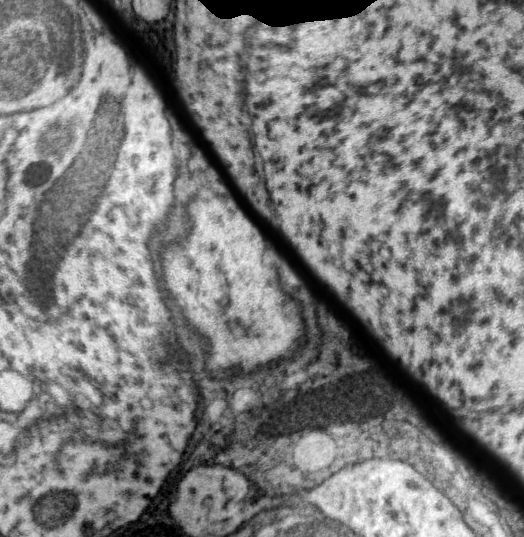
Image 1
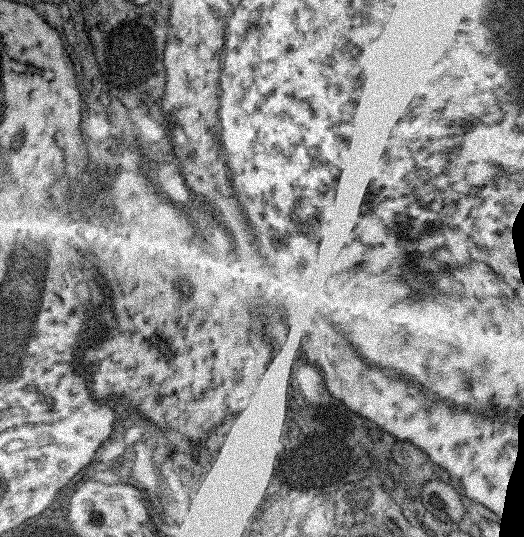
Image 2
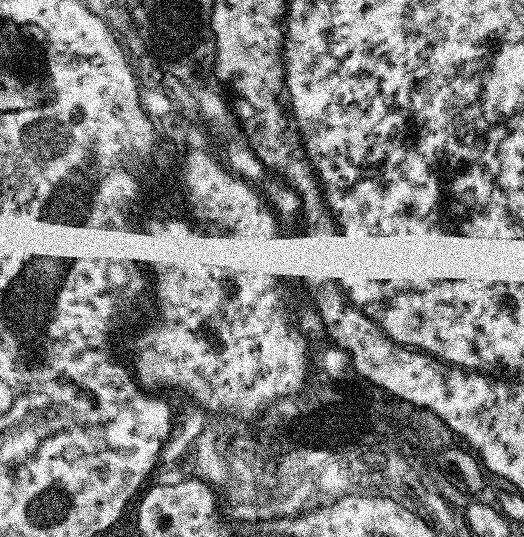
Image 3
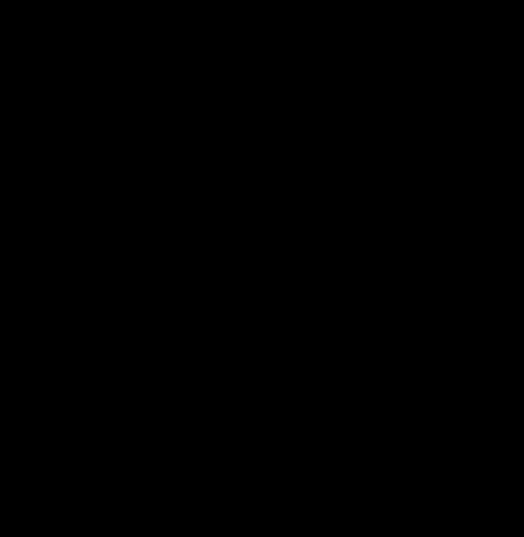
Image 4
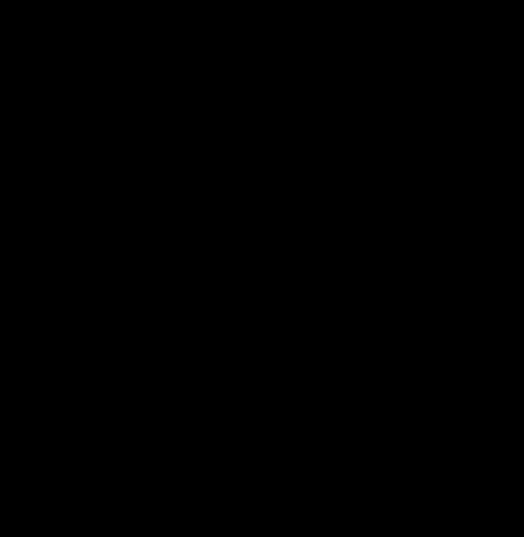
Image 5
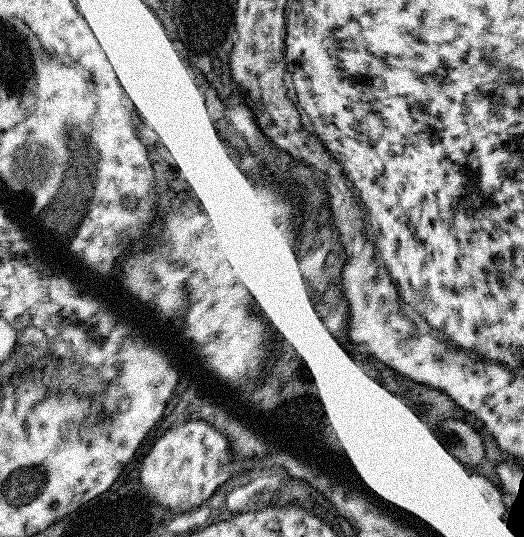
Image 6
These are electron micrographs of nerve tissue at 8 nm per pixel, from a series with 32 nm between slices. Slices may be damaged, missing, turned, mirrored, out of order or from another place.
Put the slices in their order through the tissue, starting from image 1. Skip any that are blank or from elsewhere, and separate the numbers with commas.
1, 6, 3, 2

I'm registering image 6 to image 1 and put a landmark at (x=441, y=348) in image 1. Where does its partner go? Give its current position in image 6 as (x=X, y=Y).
(x=492, y=307)

